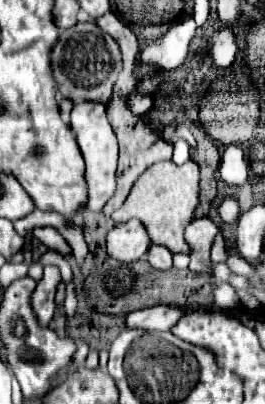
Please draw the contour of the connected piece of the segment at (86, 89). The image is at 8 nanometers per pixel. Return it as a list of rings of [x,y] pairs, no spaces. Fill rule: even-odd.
[[[79,22],[73,28],[63,30],[61,36],[57,38],[57,44],[51,50],[51,56],[55,56],[51,68],[55,72],[59,92],[65,98],[75,100],[75,98],[83,98],[85,96],[85,100],[97,100],[97,102],[103,102],[103,104],[109,102],[111,92],[113,92],[113,84],[117,80],[117,74],[121,72],[121,54],[119,54],[119,48],[117,48],[115,40],[113,38],[105,38],[105,36],[109,36],[109,34],[99,30],[93,22]]]

